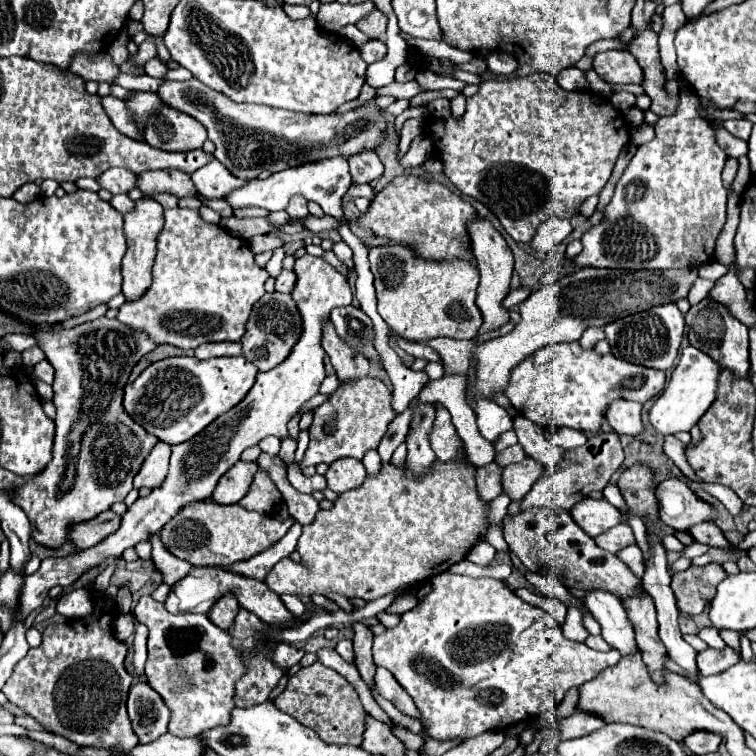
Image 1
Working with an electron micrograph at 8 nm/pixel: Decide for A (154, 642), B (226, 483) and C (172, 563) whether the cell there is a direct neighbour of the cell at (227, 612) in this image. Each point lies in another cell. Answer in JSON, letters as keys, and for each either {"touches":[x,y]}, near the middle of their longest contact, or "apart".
{"A":{"touches":[216,624]},"B":"apart","C":"apart"}

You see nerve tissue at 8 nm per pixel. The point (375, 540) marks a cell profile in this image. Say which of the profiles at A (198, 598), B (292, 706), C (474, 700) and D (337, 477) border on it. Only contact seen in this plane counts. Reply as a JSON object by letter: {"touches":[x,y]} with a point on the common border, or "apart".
{"A":{"touches":[270,588]},"B":"apart","C":{"touches":[437,573]},"D":{"touches":[355,487]}}

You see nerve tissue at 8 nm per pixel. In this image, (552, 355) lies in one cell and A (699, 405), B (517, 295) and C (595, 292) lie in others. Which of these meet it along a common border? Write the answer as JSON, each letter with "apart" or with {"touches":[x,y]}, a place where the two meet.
{"A":{"touches":[663,387]},"B":"apart","C":{"touches":[532,353]}}

